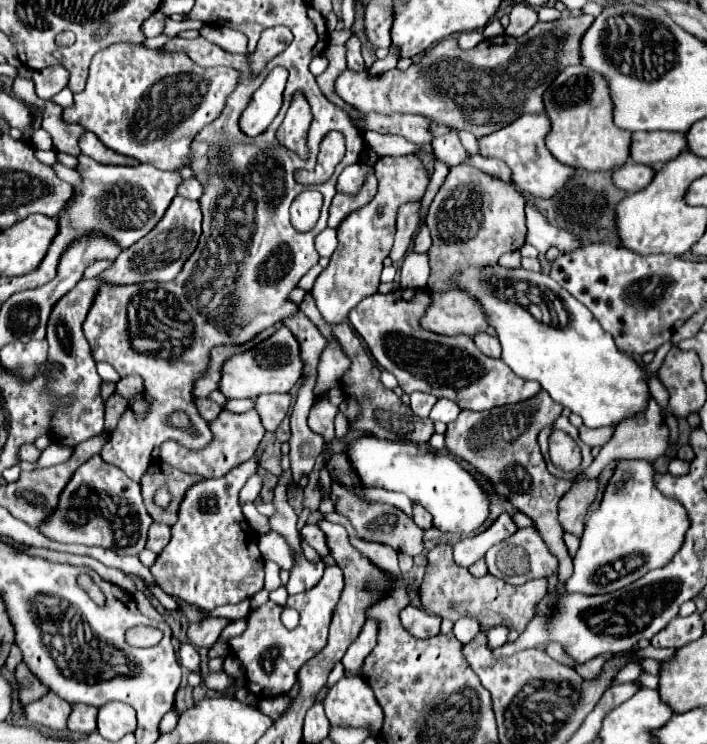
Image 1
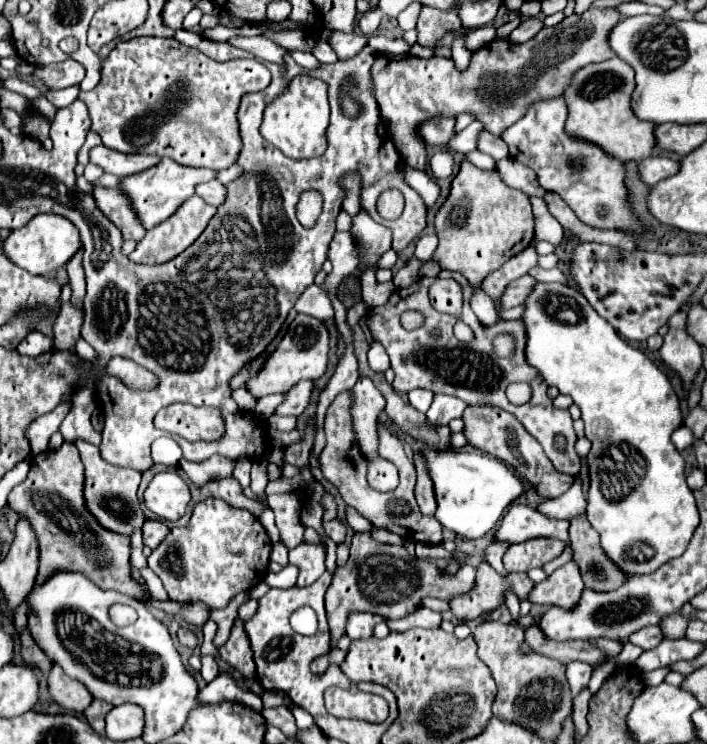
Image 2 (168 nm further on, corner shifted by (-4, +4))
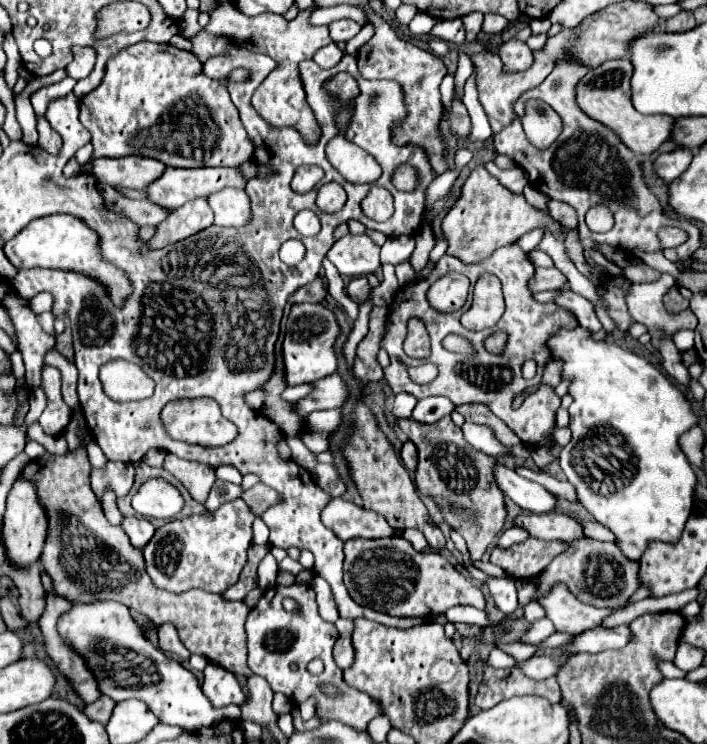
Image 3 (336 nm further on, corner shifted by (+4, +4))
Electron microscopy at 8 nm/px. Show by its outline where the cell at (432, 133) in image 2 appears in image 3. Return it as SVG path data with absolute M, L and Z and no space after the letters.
M454 102L452 110L446 112L450 130L456 138L464 138L470 132L470 116L466 112L466 106L462 102Z

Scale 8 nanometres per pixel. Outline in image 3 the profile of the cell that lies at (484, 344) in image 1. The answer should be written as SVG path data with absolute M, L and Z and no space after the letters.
M476 166L468 180L462 186L460 198L448 210L442 220L442 236L448 242L446 254L462 260L464 264L476 264L492 256L494 250L518 242L518 238L534 228L548 230L554 238L564 240L566 228L556 220L548 220L550 216L544 210L534 208L526 202L524 196L518 196L504 188L494 176L490 176L482 166Z

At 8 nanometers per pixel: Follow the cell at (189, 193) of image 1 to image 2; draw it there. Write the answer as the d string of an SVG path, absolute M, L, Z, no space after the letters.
M210 180L210 182L206 182L206 184L200 184L200 186L196 188L196 194L202 196L202 198L204 198L208 204L212 204L212 206L220 206L220 204L224 204L224 200L226 200L226 186L220 184L218 180Z

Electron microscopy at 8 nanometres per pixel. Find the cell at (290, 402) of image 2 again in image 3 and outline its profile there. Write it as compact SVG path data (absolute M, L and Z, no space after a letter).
M338 374L320 378L310 382L312 392L296 402L292 402L292 408L296 414L306 416L314 410L326 410L326 408L340 408L346 400L346 384Z

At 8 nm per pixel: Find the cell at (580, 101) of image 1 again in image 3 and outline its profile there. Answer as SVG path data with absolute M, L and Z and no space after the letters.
M626 58L608 60L598 68L592 68L578 84L576 84L576 102L580 110L590 116L592 120L610 128L634 154L652 154L660 148L662 142L668 140L674 120L670 116L646 116L636 112L632 106L632 92L630 92L630 76L632 64Z

